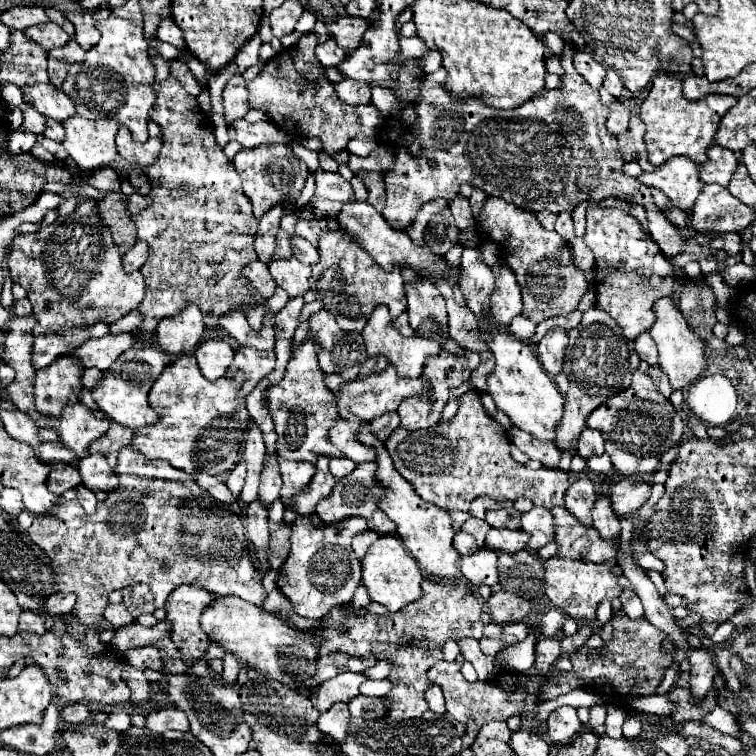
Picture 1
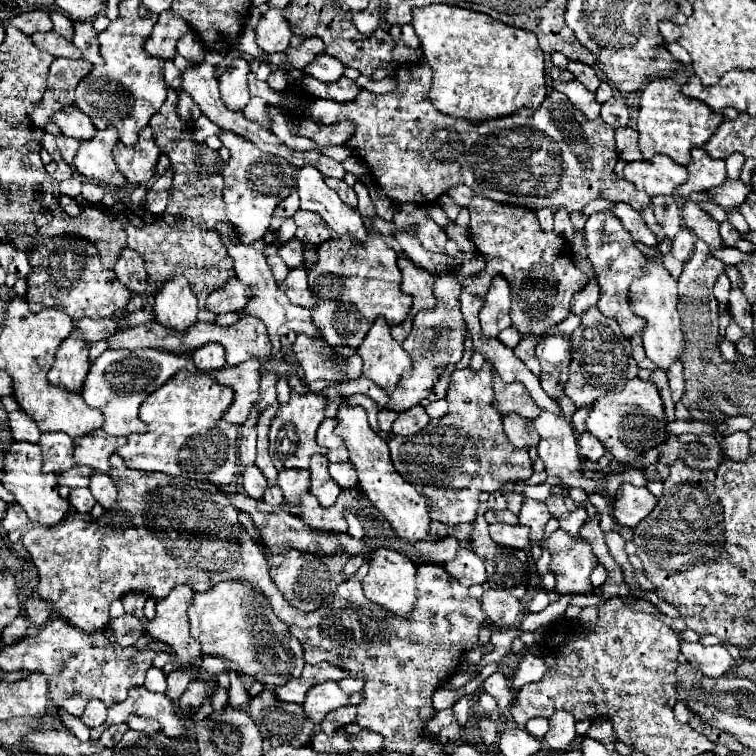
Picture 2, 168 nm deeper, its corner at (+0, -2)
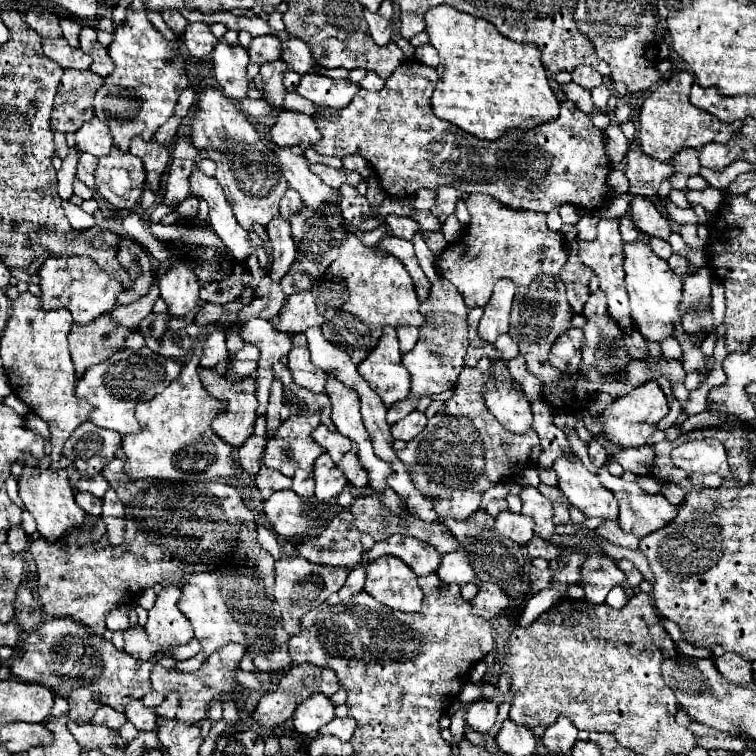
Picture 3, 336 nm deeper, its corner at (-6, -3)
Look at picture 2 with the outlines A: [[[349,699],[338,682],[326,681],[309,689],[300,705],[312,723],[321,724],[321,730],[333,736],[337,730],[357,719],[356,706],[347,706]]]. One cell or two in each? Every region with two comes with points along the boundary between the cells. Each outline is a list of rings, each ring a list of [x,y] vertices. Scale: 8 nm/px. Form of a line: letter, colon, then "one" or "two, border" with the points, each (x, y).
A: two, border (346, 706), (340, 706), (332, 710), (321, 723)

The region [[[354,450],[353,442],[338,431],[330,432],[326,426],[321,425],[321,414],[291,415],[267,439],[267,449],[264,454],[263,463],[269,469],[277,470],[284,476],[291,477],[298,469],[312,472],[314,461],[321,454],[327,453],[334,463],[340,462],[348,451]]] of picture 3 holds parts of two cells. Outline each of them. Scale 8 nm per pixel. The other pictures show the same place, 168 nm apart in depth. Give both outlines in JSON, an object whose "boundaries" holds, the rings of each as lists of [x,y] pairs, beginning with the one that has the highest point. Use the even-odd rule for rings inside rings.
{"boundaries":[[[[320,413],[289,416],[284,422],[281,422],[278,430],[267,439],[267,449],[264,454],[263,463],[269,469],[277,470],[277,472],[287,477],[294,476],[298,469],[312,472],[316,458],[325,453],[322,446],[319,446],[318,442],[315,442],[314,438],[312,438],[314,429],[320,425]]],[[[324,425],[318,426],[312,433],[312,438],[322,446],[325,453],[327,453],[334,463],[340,462],[348,451],[354,450],[353,442],[338,431],[330,432]]]]}

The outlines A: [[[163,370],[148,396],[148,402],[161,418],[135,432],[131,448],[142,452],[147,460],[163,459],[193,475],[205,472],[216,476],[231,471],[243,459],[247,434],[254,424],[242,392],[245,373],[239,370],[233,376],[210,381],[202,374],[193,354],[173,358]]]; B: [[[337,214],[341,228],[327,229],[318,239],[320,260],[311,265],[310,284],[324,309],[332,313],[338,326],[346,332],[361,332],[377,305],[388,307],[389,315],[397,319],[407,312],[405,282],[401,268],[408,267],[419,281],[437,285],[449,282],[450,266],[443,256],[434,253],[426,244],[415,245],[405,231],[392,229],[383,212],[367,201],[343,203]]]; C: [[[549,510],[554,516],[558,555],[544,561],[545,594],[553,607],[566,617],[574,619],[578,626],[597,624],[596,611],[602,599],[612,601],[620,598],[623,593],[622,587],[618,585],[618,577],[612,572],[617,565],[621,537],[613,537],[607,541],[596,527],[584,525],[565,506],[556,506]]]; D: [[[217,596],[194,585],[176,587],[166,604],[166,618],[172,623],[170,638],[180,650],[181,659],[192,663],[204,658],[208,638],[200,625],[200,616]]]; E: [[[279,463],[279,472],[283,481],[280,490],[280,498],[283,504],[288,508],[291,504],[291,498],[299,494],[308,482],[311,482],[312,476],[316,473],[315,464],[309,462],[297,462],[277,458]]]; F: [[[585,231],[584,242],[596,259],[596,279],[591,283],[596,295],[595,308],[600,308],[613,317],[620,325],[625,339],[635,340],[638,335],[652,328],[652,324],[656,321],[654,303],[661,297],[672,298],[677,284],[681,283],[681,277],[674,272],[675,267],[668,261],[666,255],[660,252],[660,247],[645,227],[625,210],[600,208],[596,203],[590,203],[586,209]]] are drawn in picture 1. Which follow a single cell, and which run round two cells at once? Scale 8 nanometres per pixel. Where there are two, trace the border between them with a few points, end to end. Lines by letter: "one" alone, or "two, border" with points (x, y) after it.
A: one
B: two, border (341, 228), (348, 232), (386, 271), (390, 271), (395, 266), (400, 268)
C: one
D: one
E: one
F: one

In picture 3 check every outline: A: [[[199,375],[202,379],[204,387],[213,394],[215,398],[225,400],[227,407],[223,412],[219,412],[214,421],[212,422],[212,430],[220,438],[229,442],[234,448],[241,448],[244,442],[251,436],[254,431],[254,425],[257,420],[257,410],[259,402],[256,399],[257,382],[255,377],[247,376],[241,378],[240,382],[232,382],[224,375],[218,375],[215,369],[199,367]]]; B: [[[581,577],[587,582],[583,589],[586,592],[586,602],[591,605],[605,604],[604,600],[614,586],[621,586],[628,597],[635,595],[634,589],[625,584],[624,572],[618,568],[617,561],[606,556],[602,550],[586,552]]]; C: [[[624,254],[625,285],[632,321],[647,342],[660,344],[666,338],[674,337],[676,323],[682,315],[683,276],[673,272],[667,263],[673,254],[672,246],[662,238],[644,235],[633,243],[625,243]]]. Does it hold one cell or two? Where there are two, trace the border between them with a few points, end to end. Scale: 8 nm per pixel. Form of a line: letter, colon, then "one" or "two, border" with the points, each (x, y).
A: one
B: one
C: two, border (643, 237), (649, 247), (666, 261)

